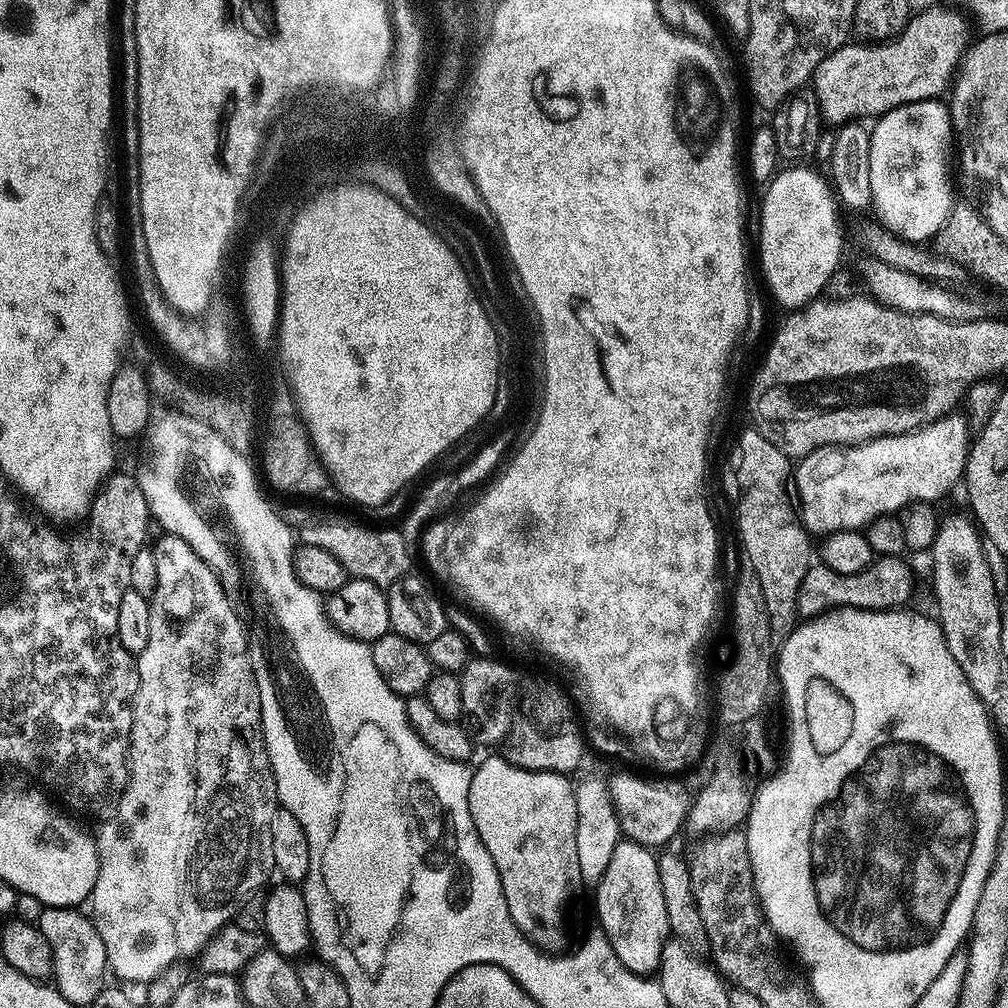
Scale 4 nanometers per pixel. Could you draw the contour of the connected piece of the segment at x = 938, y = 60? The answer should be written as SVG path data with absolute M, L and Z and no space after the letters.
M928 8L911 17L899 36L883 43L849 42L834 50L814 70L810 87L816 94L820 107L820 119L825 125L843 126L859 121L860 116L879 118L898 106L906 106L923 100L934 100L949 91L950 85L960 67L961 59L970 43L969 21L950 8Z

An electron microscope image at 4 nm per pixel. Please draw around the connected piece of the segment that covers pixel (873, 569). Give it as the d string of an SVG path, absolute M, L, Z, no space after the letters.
M882 556L873 559L866 570L858 574L838 574L824 564L813 563L798 586L797 613L811 618L834 608L867 608L869 612L886 612L899 609L912 596L912 568L907 559L898 556Z

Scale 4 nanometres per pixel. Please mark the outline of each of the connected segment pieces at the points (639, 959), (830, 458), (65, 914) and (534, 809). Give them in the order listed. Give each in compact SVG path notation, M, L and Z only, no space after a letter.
M627 838L621 839L614 854L610 858L610 866L606 866L606 874L595 885L596 916L600 919L599 931L610 942L614 954L634 974L648 978L660 967L662 950L670 939L668 919L666 918L666 902L662 899L662 882L658 878L658 856L653 849L644 848Z
M949 414L902 436L883 436L852 447L816 448L798 460L794 468L794 496L798 501L801 520L844 520L843 527L856 528L858 522L873 520L876 516L899 513L910 502L926 500L937 502L952 487L961 483L970 447L970 425L963 415Z
M45 907L38 927L46 942L50 942L54 987L73 1006L91 1006L94 998L98 998L98 994L106 986L104 972L106 976L109 971L106 946L102 946L102 938L91 919L87 915L83 916L76 908Z
M503 755L488 756L480 765L475 765L470 782L470 814L474 818L474 826L478 830L478 838L482 838L482 846L490 850L490 858L494 858L494 866L498 870L498 878L502 882L502 890L506 894L506 906L510 910L510 918L518 930L541 952L549 954L560 954L565 951L568 944L568 903L572 900L572 895L579 888L582 888L582 870L578 870L578 810L576 809L576 789L573 781L568 776L563 776L557 772L531 772L525 768L519 768L504 759Z

